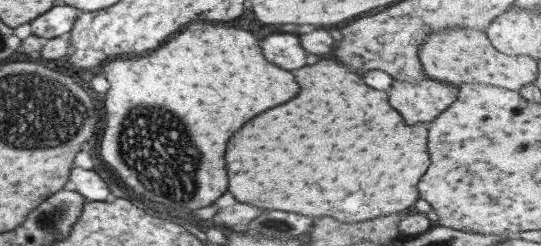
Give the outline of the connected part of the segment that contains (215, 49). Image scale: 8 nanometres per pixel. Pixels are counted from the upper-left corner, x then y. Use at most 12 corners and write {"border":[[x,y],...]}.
{"border":[[195,21],[109,83],[99,155],[186,211],[227,139],[295,97],[249,31]]}

